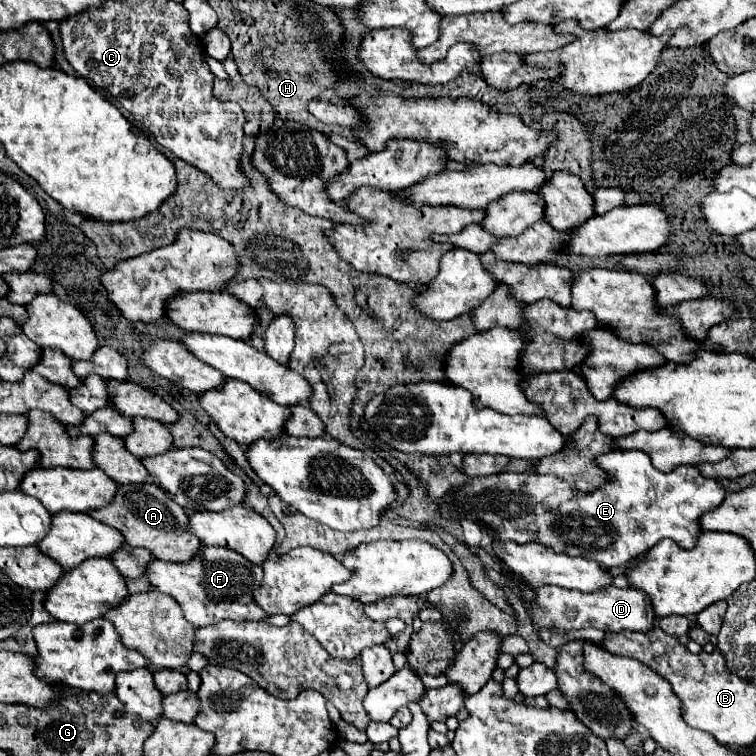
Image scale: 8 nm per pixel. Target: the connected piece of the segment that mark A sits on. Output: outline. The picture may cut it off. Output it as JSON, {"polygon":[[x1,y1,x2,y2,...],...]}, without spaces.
{"polygon":[[153,483,121,485,111,505,97,511,93,509,89,511,89,515,105,525,119,529,131,547,149,549,153,557,161,561,185,563,201,547,199,539,195,539,195,535,187,531,187,513,183,511,183,507,179,507,161,487,155,487]]}

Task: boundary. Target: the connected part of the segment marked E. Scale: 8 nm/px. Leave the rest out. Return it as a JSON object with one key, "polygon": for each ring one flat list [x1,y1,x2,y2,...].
{"polygon":[[613,451,599,455,597,465,615,479,605,487,567,501,569,509,537,517,537,543,551,547,557,553,581,555,607,567,619,567,647,549,659,539,673,539,677,545,691,549,699,531,699,515,713,511,727,495,719,481,703,477,693,465,675,467,671,473,661,473,653,467,651,457,643,451]]}

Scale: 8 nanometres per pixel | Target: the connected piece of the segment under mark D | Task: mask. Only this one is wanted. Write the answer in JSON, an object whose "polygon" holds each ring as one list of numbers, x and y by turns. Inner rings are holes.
{"polygon":[[539,585,533,589,535,589,535,601,527,607,527,611,531,615,531,621,543,629,571,631,571,629,595,627,605,633,617,633,617,631,647,633,655,627,657,621,657,615,651,603,647,601,647,593,639,589,617,589,613,585,609,585,605,591,599,593,581,593,555,585]]}

